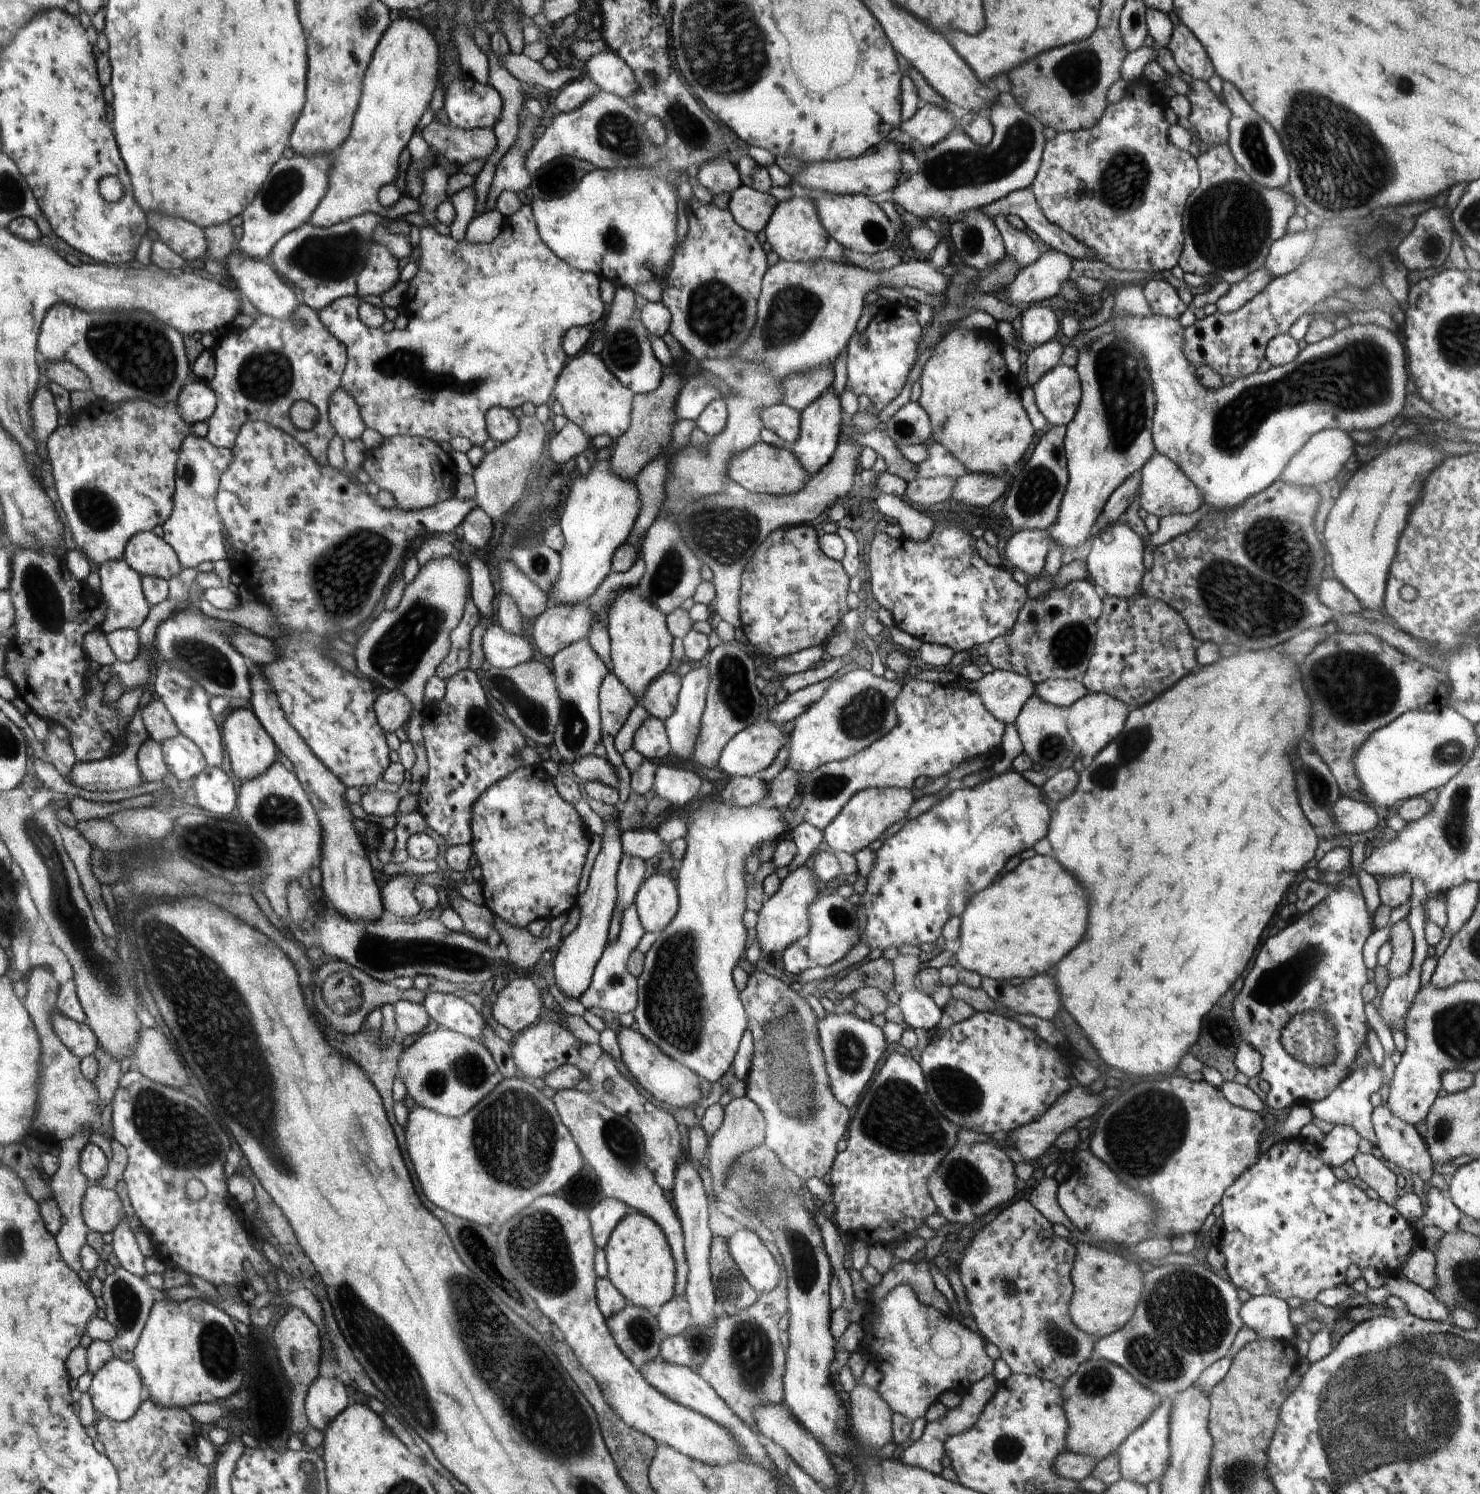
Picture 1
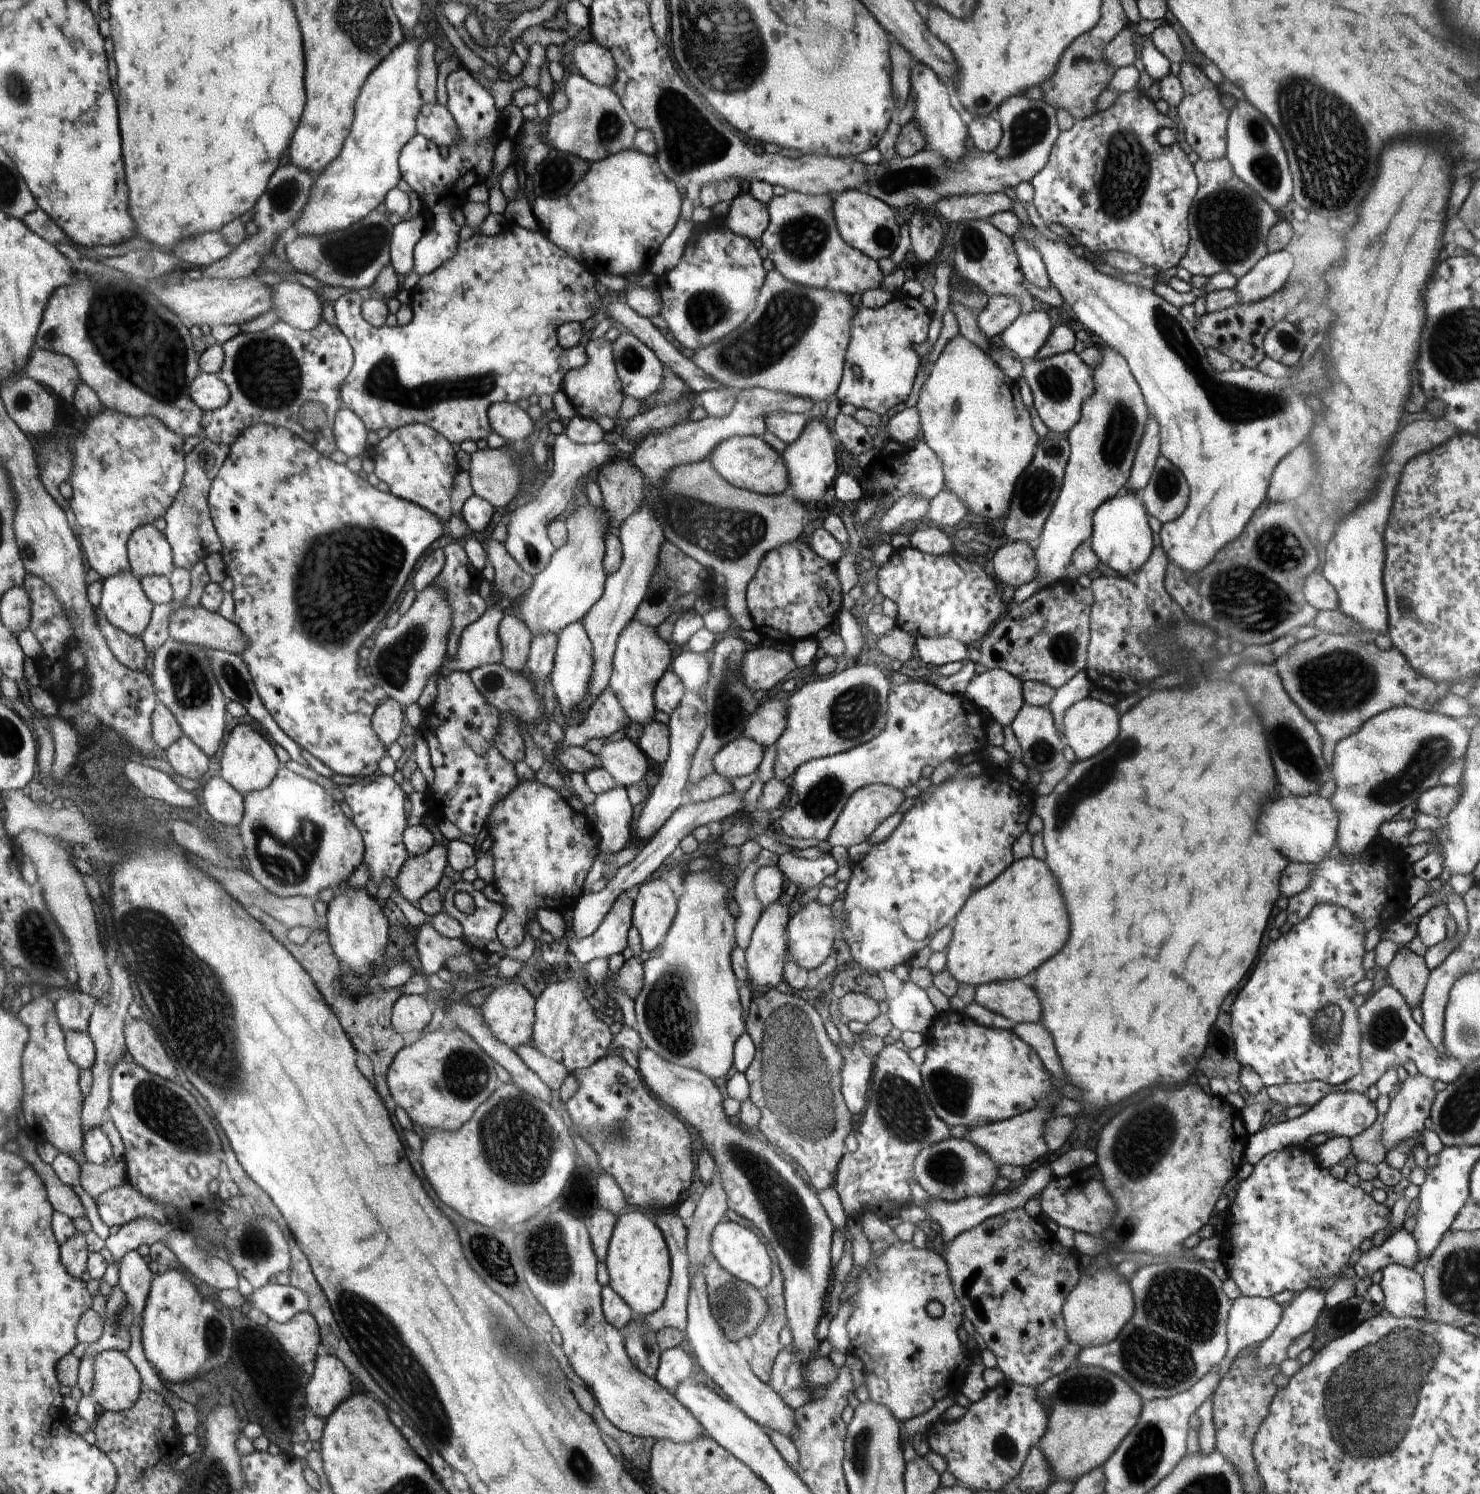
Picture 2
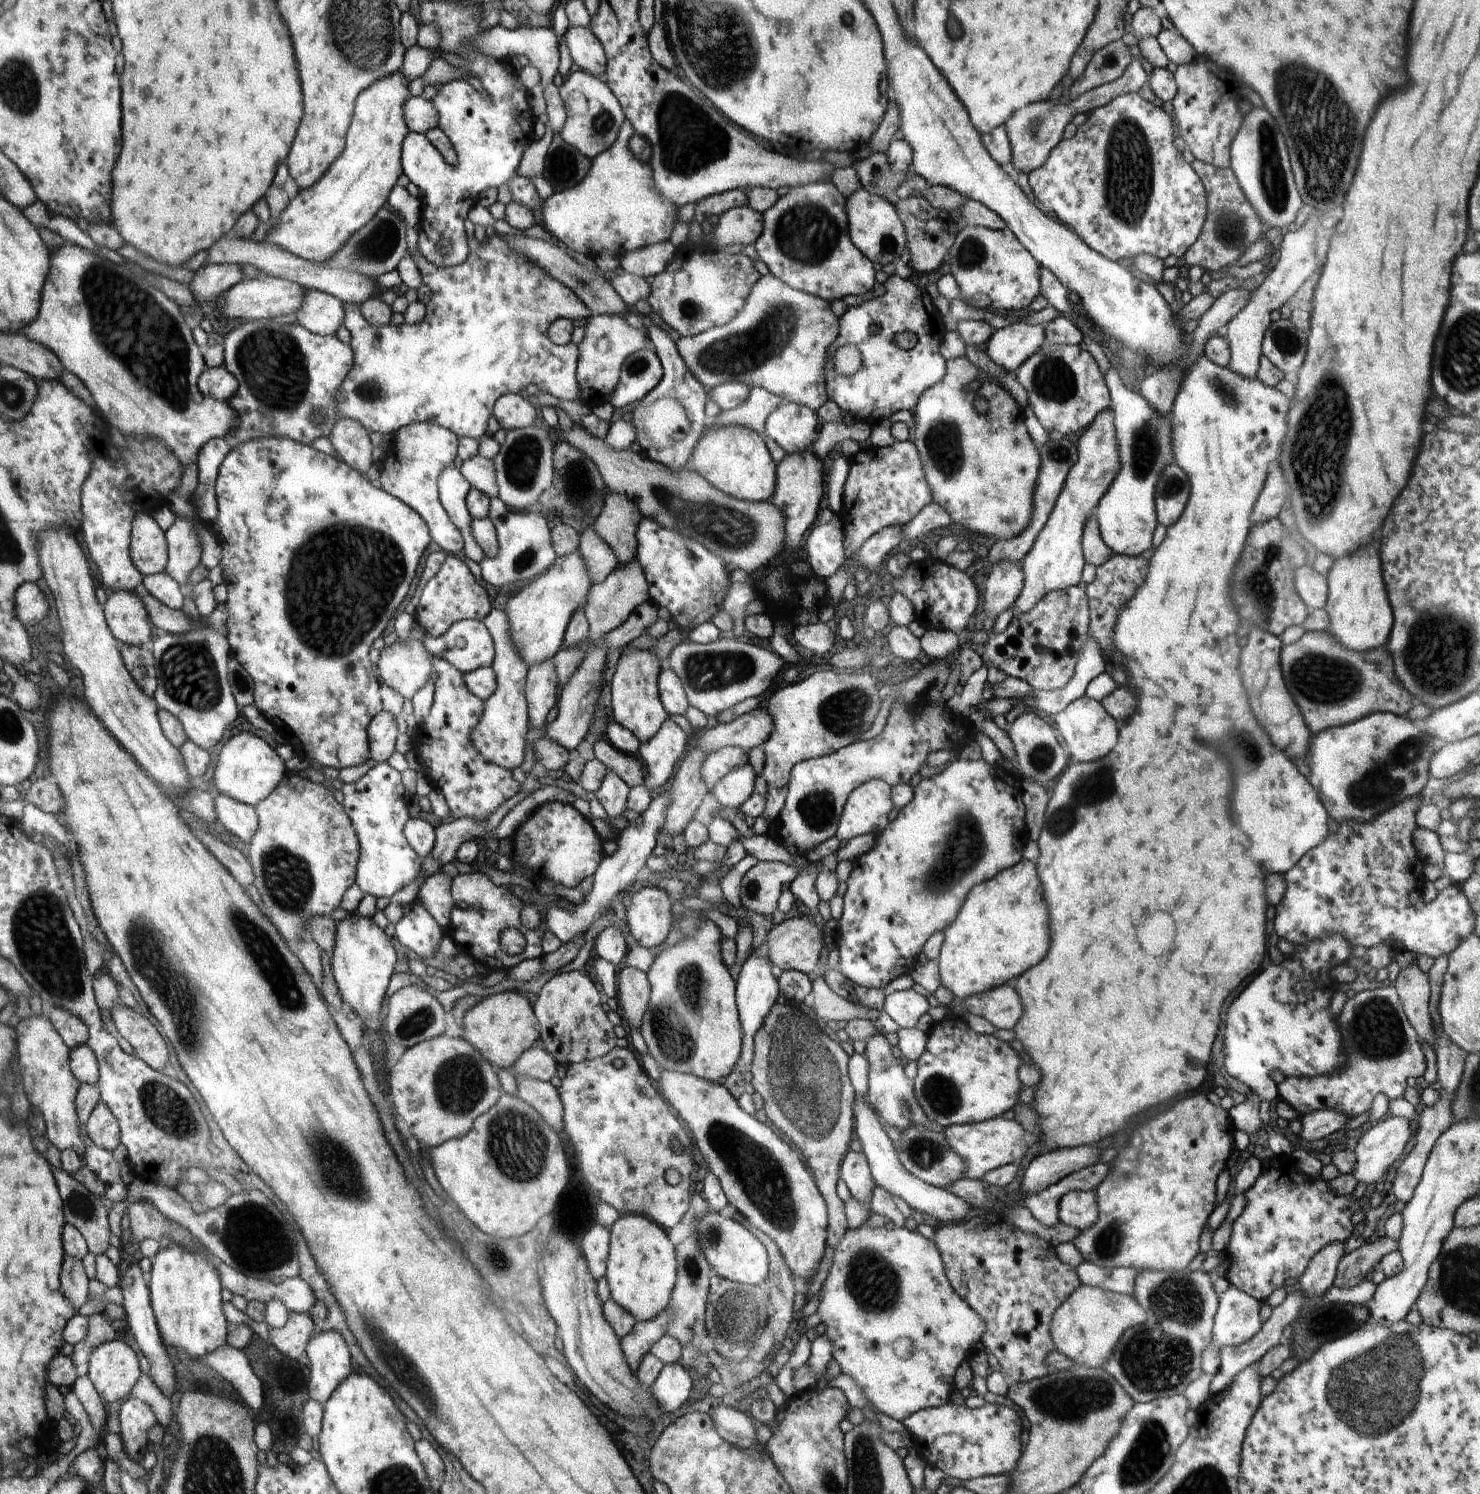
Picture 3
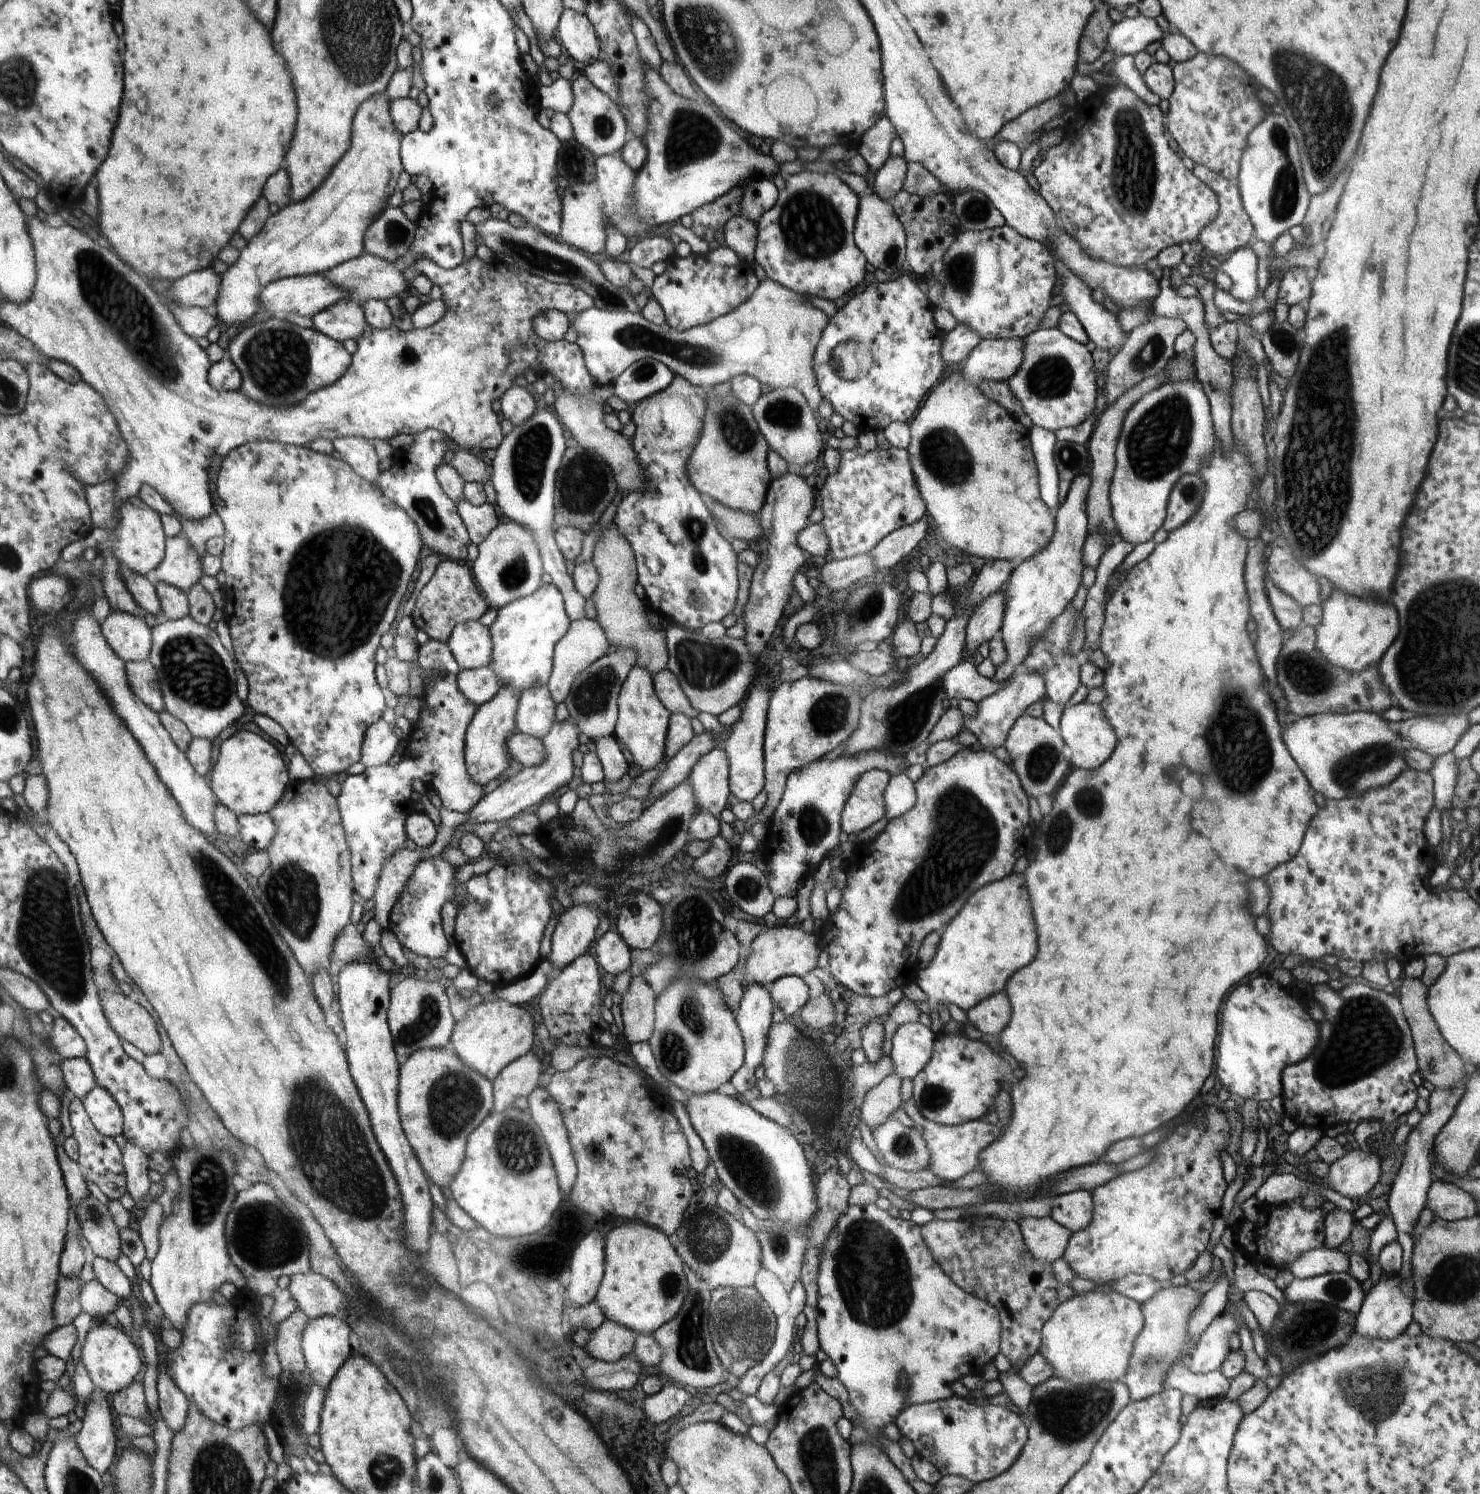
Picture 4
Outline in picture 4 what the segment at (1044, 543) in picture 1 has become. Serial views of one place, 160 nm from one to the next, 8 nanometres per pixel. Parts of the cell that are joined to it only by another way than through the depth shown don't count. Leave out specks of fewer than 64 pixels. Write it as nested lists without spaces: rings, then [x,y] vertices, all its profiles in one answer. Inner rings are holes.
[[[1003,590],[990,594],[970,615],[965,631],[964,660],[971,660],[984,641],[990,641],[1000,631],[1006,610]]]

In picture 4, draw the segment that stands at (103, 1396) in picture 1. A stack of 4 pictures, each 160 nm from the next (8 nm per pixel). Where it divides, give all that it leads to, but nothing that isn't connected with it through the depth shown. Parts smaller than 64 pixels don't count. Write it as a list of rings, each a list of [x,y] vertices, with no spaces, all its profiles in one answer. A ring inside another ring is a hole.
[[[106,1322],[90,1327],[82,1346],[80,1359],[94,1387],[108,1392],[110,1396],[114,1392],[123,1391],[130,1387],[134,1380],[141,1377],[144,1370],[142,1352],[130,1342],[130,1338],[124,1332],[113,1328]]]

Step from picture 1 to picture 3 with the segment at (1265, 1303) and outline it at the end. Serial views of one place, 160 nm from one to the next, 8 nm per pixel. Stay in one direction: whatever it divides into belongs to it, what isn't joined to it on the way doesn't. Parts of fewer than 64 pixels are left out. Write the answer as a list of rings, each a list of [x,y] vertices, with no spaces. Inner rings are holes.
[[[1230,1284],[1225,1292],[1218,1295],[1218,1299],[1219,1306],[1213,1319],[1212,1340],[1210,1340],[1210,1346],[1202,1352],[1200,1362],[1200,1368],[1204,1371],[1217,1372],[1221,1364],[1220,1348],[1245,1344],[1263,1327],[1262,1320],[1260,1320],[1262,1302],[1255,1300],[1246,1292],[1242,1292],[1240,1288]]]

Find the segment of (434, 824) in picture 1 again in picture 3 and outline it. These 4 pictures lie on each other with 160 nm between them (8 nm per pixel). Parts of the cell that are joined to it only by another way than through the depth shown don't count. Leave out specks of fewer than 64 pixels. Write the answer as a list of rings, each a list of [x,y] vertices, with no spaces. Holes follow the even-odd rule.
[[[433,656],[433,664],[438,674],[434,680],[434,702],[425,720],[420,724],[412,724],[411,730],[414,732],[412,750],[418,758],[421,758],[424,775],[444,795],[451,814],[455,818],[470,816],[480,822],[494,814],[506,800],[522,792],[522,784],[514,779],[513,771],[480,760],[480,754],[473,745],[472,737],[474,728],[484,715],[485,704],[466,688],[464,674],[457,669],[456,665],[437,656]]]

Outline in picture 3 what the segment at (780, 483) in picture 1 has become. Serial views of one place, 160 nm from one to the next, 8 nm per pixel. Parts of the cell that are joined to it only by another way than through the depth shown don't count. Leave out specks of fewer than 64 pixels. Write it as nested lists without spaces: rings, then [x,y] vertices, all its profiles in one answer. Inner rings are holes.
[[[712,423],[705,428],[701,441],[696,445],[689,467],[728,496],[750,502],[768,502],[776,491],[777,466],[772,454],[766,450],[768,444],[764,442],[760,442],[760,434],[752,428],[738,424],[714,426]]]

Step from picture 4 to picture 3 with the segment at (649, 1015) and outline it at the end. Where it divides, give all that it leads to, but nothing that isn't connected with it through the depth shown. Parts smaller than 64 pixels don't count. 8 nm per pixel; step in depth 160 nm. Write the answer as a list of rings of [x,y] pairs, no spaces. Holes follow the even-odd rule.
[[[626,964],[619,968],[617,976],[617,1001],[619,1012],[630,1028],[640,1030],[644,1012],[650,1002],[650,982],[646,973]]]

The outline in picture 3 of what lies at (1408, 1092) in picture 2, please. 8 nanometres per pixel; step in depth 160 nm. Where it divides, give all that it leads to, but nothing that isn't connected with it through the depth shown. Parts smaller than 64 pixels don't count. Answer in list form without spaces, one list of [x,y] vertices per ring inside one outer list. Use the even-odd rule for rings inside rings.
[[[1391,1117],[1382,1118],[1376,1126],[1372,1126],[1353,1151],[1356,1156],[1356,1166],[1352,1176],[1358,1182],[1365,1182],[1366,1185],[1384,1180],[1390,1166],[1406,1155],[1413,1139],[1414,1122],[1415,1120],[1406,1120],[1404,1117]]]

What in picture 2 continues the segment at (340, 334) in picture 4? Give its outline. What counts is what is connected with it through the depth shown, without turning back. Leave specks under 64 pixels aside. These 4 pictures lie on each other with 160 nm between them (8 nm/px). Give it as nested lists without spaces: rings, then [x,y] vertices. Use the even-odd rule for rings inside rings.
[[[283,281],[273,288],[273,308],[280,321],[302,331],[312,331],[322,320],[324,302],[312,289]]]

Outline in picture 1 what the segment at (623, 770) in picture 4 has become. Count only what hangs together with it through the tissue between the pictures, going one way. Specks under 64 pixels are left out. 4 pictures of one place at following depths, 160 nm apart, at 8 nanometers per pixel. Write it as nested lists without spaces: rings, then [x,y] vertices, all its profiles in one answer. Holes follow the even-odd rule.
[[[617,819],[610,820],[610,822],[604,820],[604,825],[604,832],[600,834],[602,846],[590,874],[588,889],[581,898],[582,920],[572,930],[572,934],[563,939],[558,956],[553,958],[557,987],[564,996],[576,998],[576,1000],[585,995],[592,986],[593,973],[605,954],[609,942],[609,926],[613,912],[617,908],[617,874],[620,870],[622,856],[625,855],[621,842],[622,832],[618,830]]]

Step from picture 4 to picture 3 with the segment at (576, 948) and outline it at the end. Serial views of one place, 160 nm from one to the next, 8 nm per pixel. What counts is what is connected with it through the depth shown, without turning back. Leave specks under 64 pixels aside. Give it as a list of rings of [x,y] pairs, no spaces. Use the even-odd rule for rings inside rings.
[[[668,792],[656,796],[650,802],[646,812],[641,815],[640,828],[626,827],[621,830],[620,837],[616,839],[618,844],[616,852],[602,860],[594,876],[594,886],[582,903],[573,905],[570,910],[551,907],[542,911],[543,923],[550,926],[550,932],[553,932],[562,944],[570,944],[570,942],[582,938],[598,918],[605,916],[604,914],[610,908],[616,895],[634,881],[638,872],[645,866],[646,858],[653,854],[653,850],[657,846],[658,832],[663,830],[662,826],[664,826],[664,818],[666,818],[666,808],[668,808]]]

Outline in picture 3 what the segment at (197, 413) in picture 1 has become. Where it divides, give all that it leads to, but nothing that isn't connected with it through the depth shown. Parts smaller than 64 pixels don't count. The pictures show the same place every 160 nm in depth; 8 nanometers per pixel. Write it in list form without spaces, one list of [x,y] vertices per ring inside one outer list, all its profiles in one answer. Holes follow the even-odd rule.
[[[222,365],[206,368],[205,375],[201,376],[199,382],[199,388],[205,396],[222,401],[233,399],[239,387],[240,382],[237,378]]]

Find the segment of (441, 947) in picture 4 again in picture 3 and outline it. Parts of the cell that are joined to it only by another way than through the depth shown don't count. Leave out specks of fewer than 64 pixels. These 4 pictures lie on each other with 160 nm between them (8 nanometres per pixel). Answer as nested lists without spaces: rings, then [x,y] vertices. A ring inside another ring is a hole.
[[[418,898],[404,908],[403,917],[396,922],[394,930],[392,935],[418,959],[432,958],[444,937],[438,922]]]

